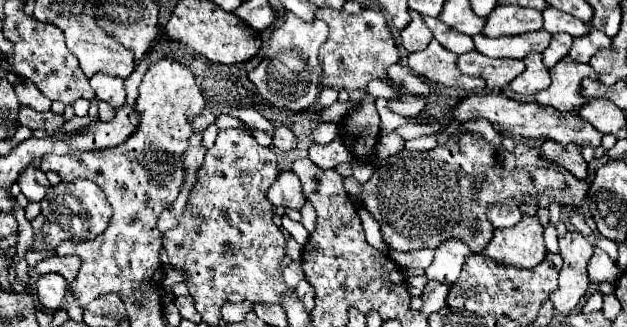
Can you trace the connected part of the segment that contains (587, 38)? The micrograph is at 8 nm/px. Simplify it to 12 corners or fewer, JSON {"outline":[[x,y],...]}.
{"outline":[[588,22],[588,32],[572,40],[570,56],[588,62],[610,38]]}

